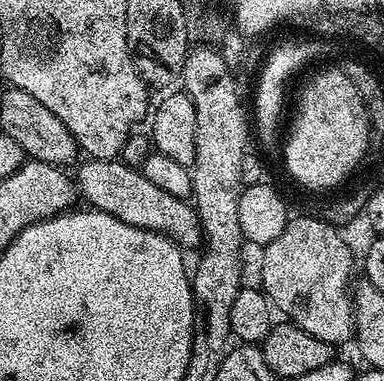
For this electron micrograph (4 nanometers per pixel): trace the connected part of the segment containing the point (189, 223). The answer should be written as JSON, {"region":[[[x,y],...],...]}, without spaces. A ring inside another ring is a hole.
{"region":[[[86,158],[84,162],[75,174],[75,182],[80,198],[86,199],[90,208],[113,215],[132,227],[160,231],[182,249],[202,246],[201,223],[197,220],[196,210],[186,200],[171,197],[171,193],[159,189],[159,185],[151,185],[140,169],[129,167],[117,159]]]}

